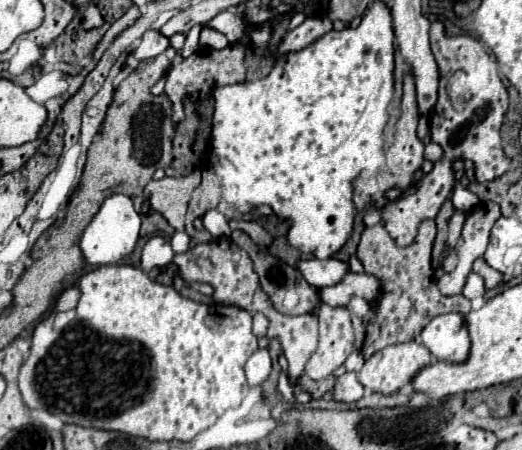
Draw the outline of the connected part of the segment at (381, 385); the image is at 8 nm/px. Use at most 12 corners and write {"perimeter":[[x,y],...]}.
{"perimeter":[[414,339],[366,359],[358,379],[388,395],[432,355]]}

